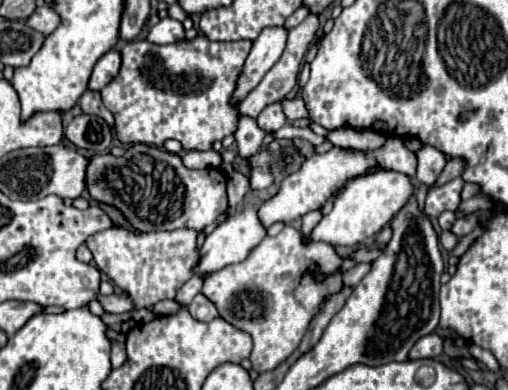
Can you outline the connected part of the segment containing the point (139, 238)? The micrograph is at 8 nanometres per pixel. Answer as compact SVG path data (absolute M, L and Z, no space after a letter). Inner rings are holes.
M111 227L91 235L87 247L93 253L97 269L133 297L135 309L141 309L165 299L175 299L177 291L195 275L195 265L199 263L197 235L195 229L133 233L121 227Z

